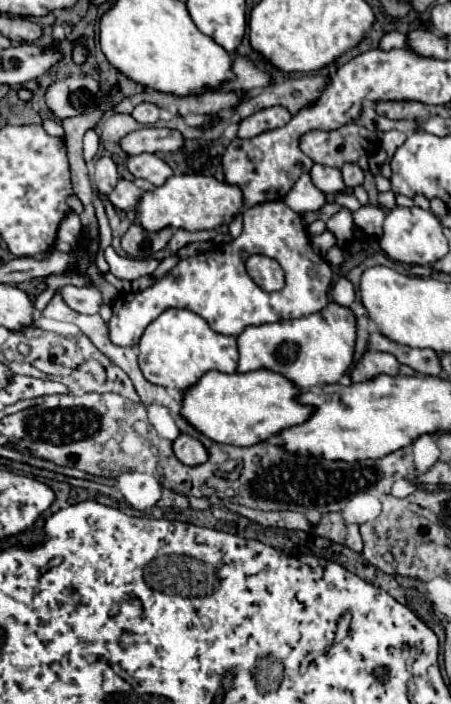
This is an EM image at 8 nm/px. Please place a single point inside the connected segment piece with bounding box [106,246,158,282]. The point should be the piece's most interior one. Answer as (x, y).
(130, 269)

